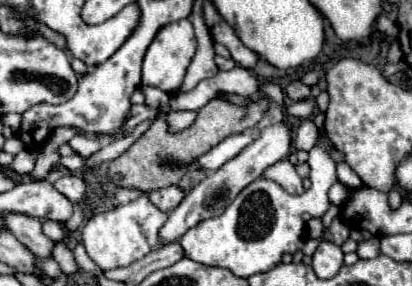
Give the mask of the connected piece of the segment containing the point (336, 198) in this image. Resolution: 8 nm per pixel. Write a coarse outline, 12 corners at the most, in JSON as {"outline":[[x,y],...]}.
{"outline":[[334,183],[328,191],[330,203],[346,201],[346,187]]}

